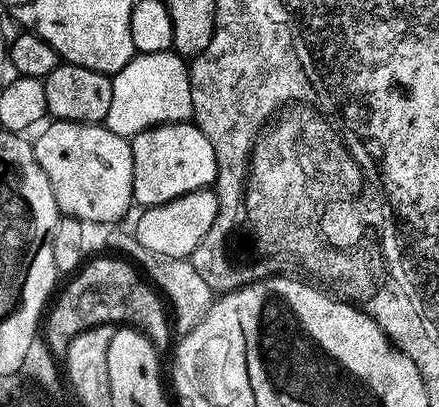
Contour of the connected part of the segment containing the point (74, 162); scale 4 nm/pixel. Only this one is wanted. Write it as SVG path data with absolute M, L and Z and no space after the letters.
M56 119L50 123L39 137L34 137L33 147L37 166L41 166L41 170L45 170L45 178L49 178L49 186L60 213L64 217L80 220L87 226L118 225L115 223L133 208L133 154L128 137L113 134L103 124L78 124Z

